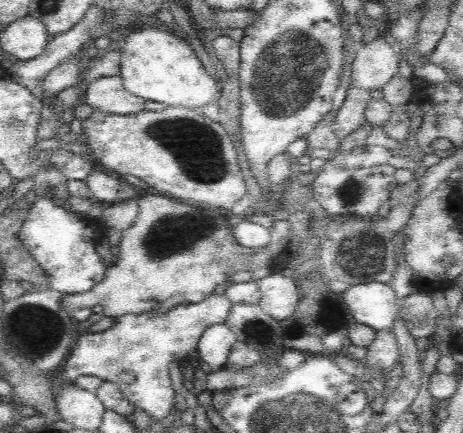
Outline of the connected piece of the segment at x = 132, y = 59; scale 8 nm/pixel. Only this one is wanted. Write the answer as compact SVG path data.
M157 23L155 27L144 27L144 29L134 31L123 39L120 49L120 75L123 79L123 86L130 93L147 100L149 105L158 101L162 105L201 109L204 105L215 101L214 97L220 91L218 83L208 74L190 43L187 43L187 36L175 33Z

